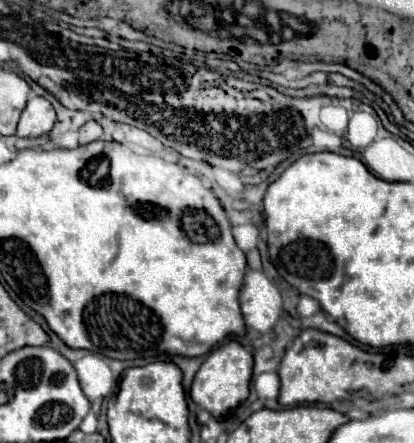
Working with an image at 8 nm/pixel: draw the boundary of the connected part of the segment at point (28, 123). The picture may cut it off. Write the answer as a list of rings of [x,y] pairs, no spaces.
[[[32,96],[18,122],[16,136],[20,138],[40,138],[46,136],[56,122],[56,112],[52,104],[42,96]]]

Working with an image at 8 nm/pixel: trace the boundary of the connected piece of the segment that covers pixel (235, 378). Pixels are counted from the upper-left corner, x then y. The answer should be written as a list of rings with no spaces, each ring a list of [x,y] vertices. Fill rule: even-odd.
[[[228,342],[208,354],[200,370],[196,372],[192,386],[190,386],[190,398],[206,412],[210,412],[216,420],[224,418],[234,406],[240,406],[248,394],[250,394],[250,378],[252,378],[252,352],[248,352],[238,342]]]

